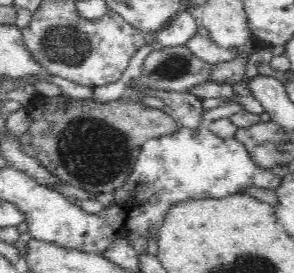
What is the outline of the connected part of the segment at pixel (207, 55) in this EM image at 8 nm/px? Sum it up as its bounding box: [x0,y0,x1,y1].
[185,23,237,65]

